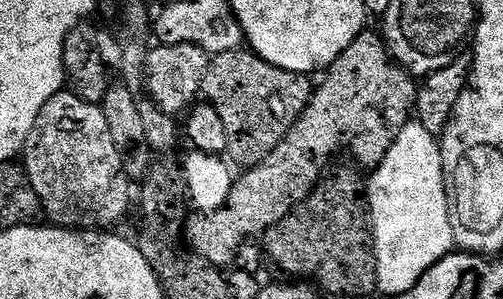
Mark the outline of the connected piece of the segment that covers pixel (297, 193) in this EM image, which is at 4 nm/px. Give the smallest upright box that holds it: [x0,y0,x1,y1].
[185,30,417,267]

